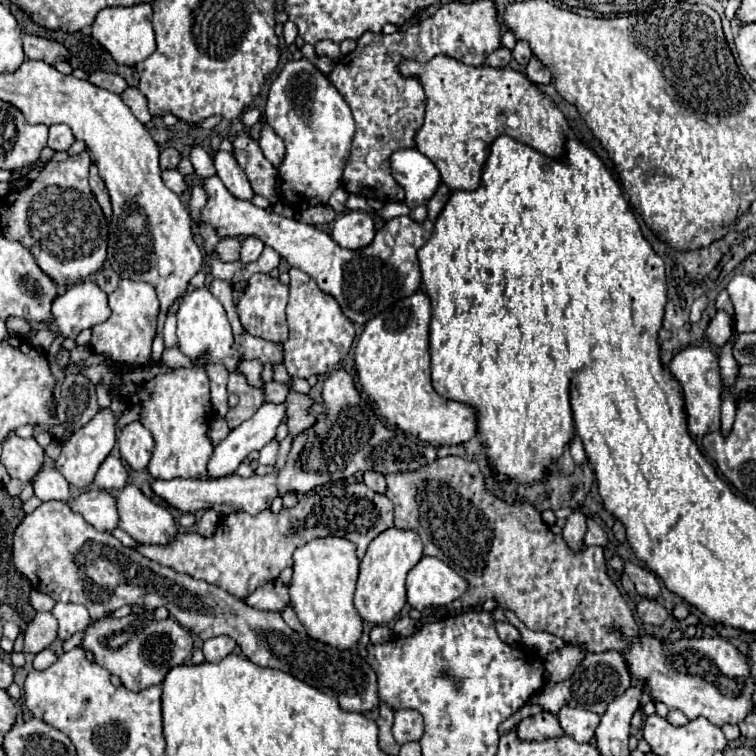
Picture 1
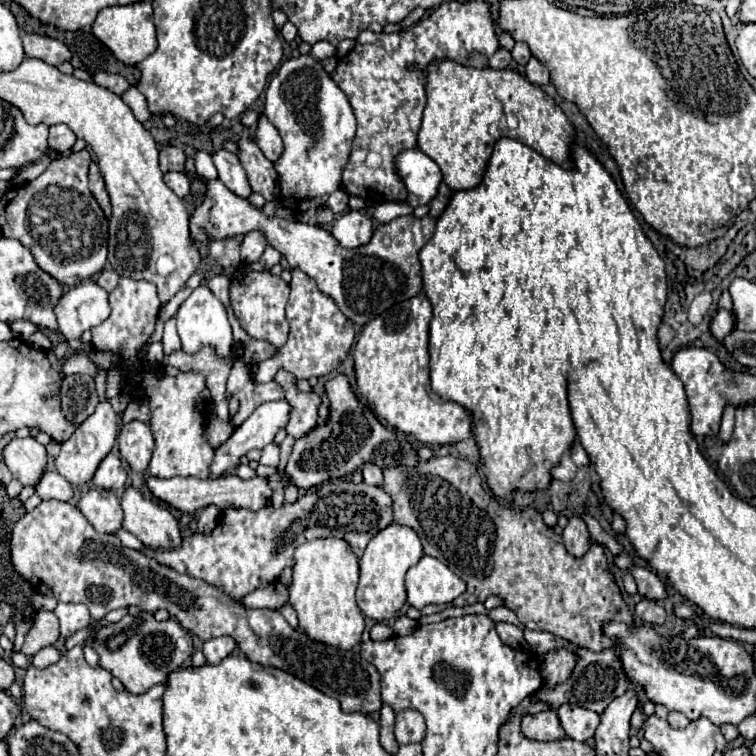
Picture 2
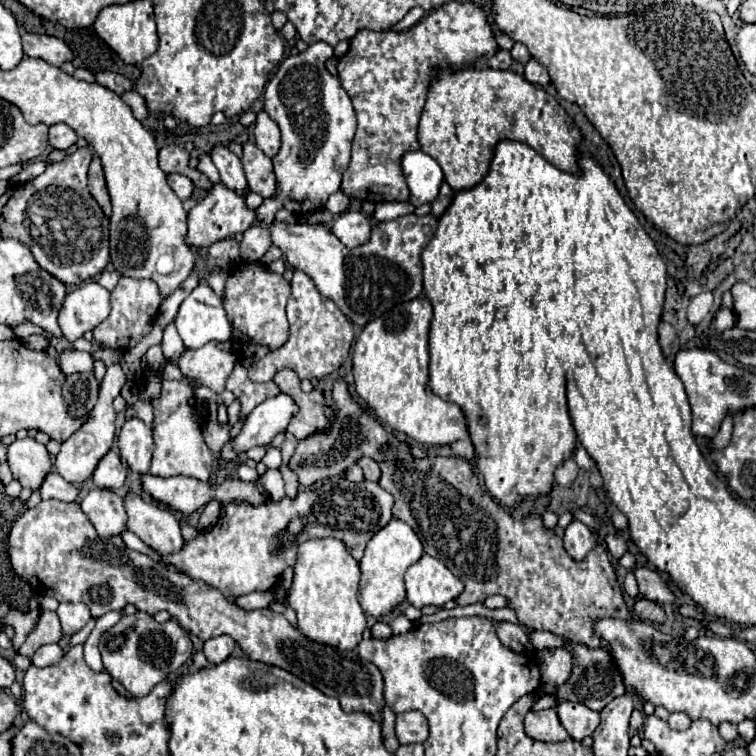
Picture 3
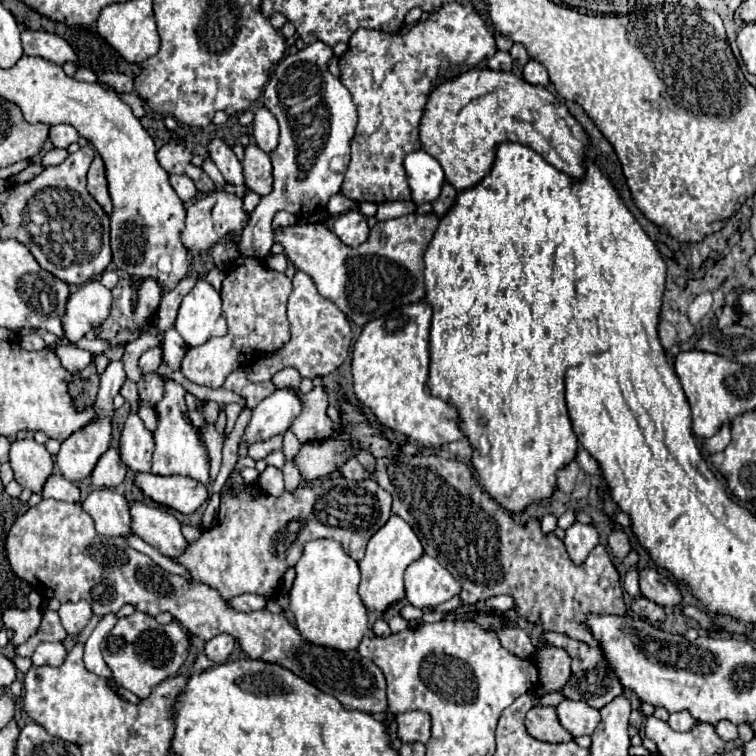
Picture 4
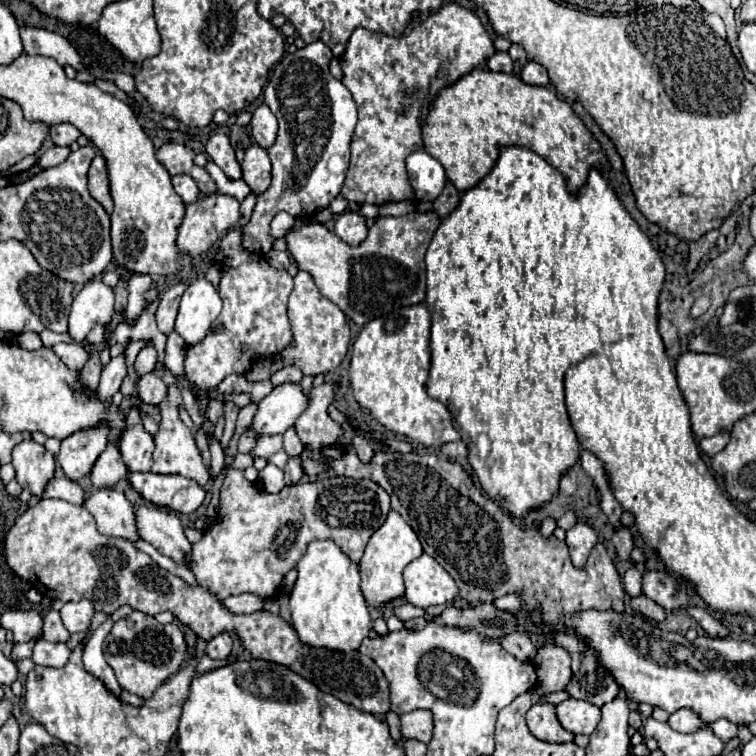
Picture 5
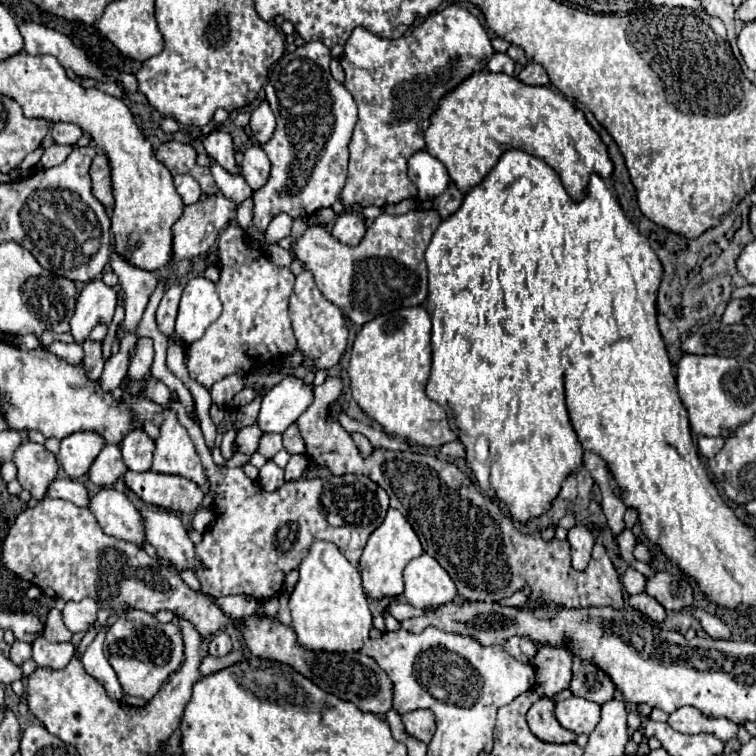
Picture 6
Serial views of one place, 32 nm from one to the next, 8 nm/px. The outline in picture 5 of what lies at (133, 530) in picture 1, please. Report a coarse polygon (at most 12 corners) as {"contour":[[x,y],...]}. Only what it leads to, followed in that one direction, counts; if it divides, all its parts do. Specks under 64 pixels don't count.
{"contour":[[134,506],[136,530],[160,554],[184,564],[190,542],[178,516]]}

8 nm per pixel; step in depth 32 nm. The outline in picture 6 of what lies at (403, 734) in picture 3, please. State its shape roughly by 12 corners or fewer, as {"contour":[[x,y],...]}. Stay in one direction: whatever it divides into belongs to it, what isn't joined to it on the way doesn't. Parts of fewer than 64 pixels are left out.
{"contour":[[428,710],[402,714],[406,734],[428,744],[436,724]]}

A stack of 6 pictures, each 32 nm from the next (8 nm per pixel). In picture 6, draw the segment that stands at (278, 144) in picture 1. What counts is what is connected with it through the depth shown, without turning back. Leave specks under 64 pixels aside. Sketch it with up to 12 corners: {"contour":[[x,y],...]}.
{"contour":[[262,102],[252,112],[250,130],[264,146],[276,130],[276,118]]}

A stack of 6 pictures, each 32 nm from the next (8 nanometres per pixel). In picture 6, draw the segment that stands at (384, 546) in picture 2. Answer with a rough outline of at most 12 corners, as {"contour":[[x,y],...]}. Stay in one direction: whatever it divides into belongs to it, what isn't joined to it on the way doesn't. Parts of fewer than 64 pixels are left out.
{"contour":[[398,510],[368,538],[358,564],[372,600],[404,592],[422,544]]}

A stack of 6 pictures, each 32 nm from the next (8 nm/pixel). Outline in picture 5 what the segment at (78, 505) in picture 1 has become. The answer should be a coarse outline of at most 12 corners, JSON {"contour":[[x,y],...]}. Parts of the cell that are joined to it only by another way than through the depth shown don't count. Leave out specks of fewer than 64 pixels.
{"contour":[[114,488],[86,498],[100,534],[138,538],[132,504]]}

